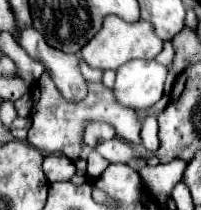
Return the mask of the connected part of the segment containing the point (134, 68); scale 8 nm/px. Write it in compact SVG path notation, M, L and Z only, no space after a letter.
M133 59L117 69L113 93L119 105L143 109L157 103L163 95L167 67L157 61Z

